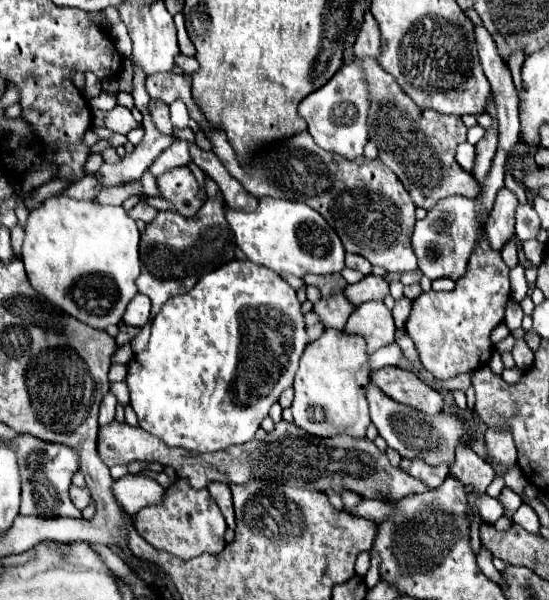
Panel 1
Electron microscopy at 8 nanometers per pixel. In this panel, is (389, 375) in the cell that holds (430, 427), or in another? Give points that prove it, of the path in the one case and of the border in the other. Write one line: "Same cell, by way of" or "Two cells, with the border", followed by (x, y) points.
Two cells, with the border (371, 381), (377, 384), (380, 390), (386, 393), (386, 396), (393, 398), (400, 404), (408, 405), (417, 411), (429, 414), (431, 417), (443, 412)

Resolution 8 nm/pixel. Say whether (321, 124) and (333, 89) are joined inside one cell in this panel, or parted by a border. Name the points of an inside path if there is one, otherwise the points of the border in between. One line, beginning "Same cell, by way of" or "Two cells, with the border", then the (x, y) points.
Same cell, by way of (325, 106)

